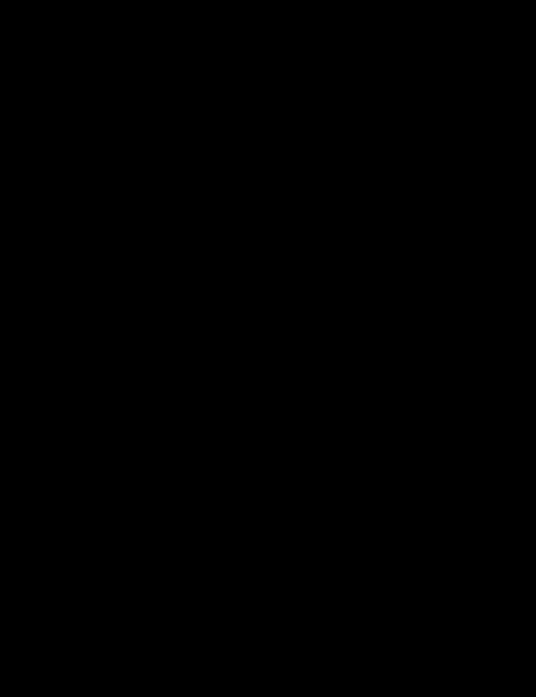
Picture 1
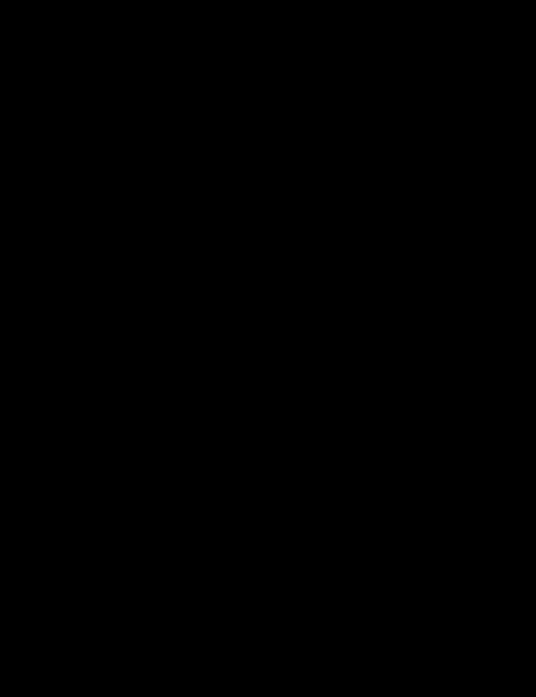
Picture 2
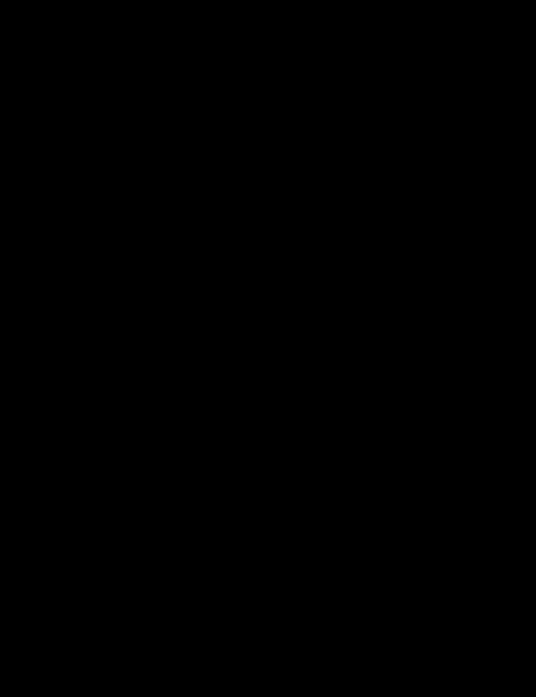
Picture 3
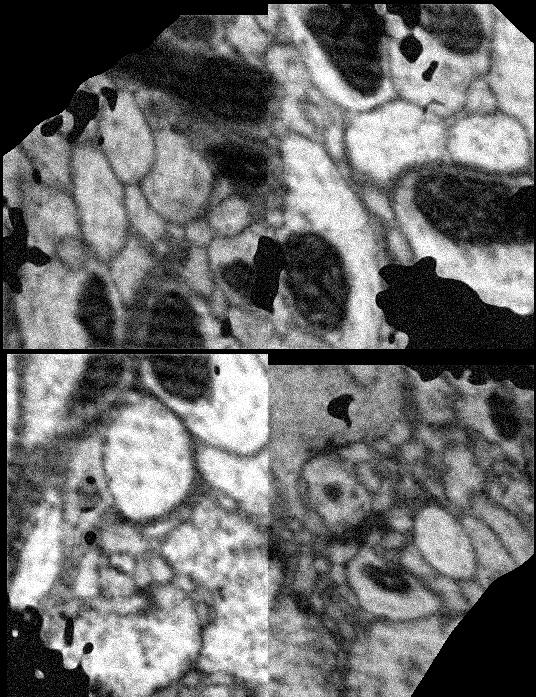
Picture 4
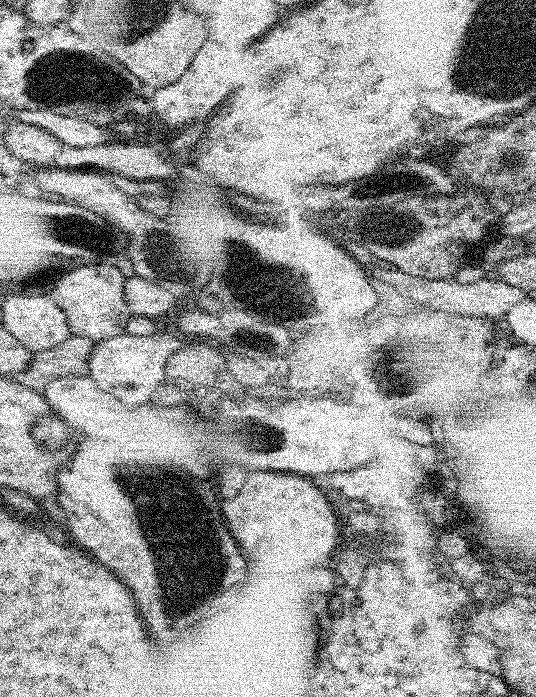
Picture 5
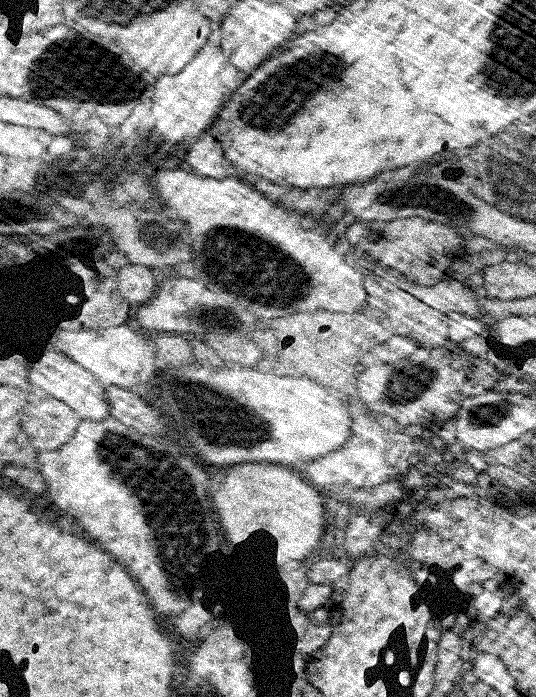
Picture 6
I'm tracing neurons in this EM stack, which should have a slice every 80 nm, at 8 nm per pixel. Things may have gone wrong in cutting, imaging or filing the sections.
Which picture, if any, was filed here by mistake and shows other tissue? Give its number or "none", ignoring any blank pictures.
none

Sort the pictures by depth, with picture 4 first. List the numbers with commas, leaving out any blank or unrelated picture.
4, 6, 5

